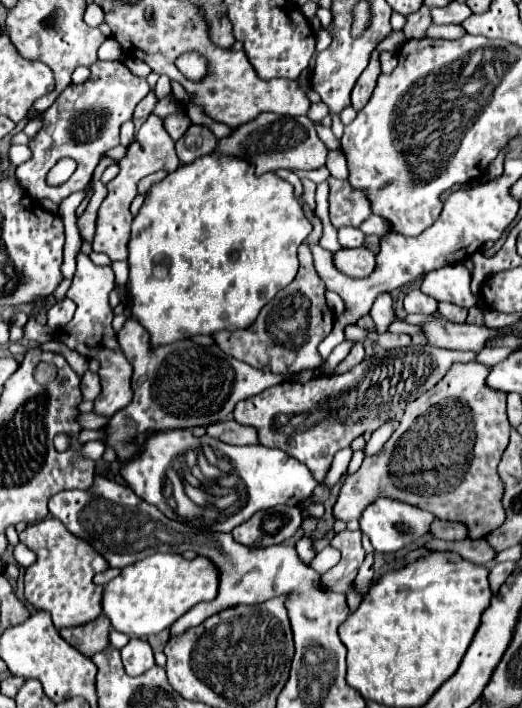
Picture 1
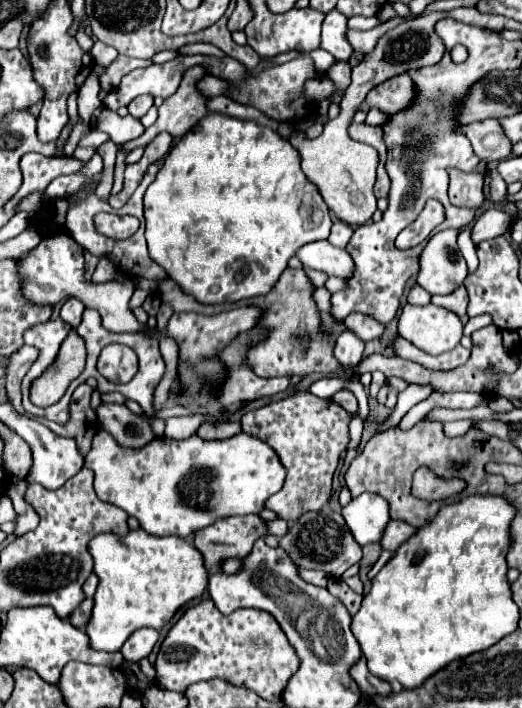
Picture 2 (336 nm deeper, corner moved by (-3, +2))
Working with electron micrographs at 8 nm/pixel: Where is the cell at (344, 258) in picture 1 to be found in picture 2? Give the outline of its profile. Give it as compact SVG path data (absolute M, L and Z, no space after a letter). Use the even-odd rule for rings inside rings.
M328 241L306 243L296 255L304 263L304 267L322 271L326 275L348 279L354 273L354 261L348 251L332 247Z

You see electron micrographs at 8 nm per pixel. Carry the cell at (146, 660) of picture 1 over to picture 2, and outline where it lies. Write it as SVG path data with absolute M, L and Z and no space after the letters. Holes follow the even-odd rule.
M138 629L134 631L134 635L122 645L122 655L124 655L124 661L128 663L138 663L140 659L148 657L150 651L154 649L158 641L158 631L156 629Z

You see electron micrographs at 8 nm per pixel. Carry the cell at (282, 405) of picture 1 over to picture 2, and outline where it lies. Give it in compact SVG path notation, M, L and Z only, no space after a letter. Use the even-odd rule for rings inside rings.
M298 391L286 399L264 405L262 409L248 411L242 415L242 429L268 443L288 469L282 491L268 499L268 509L276 511L278 517L292 521L308 511L320 511L332 491L332 475L338 467L340 453L348 443L348 423L352 413L344 411L332 399L320 399L308 391Z

